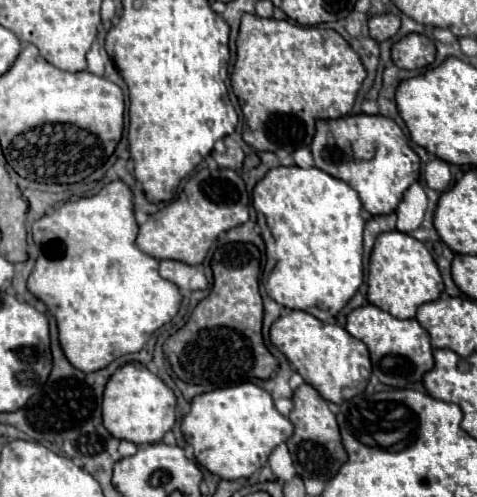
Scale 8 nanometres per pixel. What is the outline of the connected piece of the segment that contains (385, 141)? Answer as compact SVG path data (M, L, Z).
M347 115L315 123L311 153L315 167L349 183L371 215L389 215L397 209L403 191L419 179L419 157L405 141L399 125L381 115Z

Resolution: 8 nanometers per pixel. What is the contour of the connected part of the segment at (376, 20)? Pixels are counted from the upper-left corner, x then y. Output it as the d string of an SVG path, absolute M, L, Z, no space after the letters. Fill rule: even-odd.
M375 15L369 19L369 35L381 43L385 39L391 39L399 31L399 25L401 21L397 15Z

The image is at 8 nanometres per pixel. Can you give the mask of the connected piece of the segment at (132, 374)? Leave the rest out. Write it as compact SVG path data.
M141 363L119 367L105 385L103 395L103 425L115 439L127 439L135 445L157 443L175 425L175 395L173 391Z

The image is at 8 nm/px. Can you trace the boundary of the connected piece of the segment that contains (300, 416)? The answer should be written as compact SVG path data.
M303 383L293 391L293 409L289 413L289 421L293 423L295 431L287 439L287 447L297 475L303 479L313 477L319 481L329 481L347 461L347 451L343 449L335 415L329 411L327 401L309 383Z

